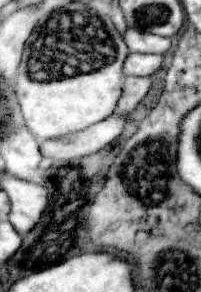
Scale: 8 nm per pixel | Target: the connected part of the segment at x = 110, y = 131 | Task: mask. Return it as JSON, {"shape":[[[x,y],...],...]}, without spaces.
{"shape":[[[110,116],[82,132],[50,138],[40,146],[40,150],[44,156],[52,156],[56,160],[72,160],[86,154],[94,154],[122,134],[126,120],[128,116]]]}

